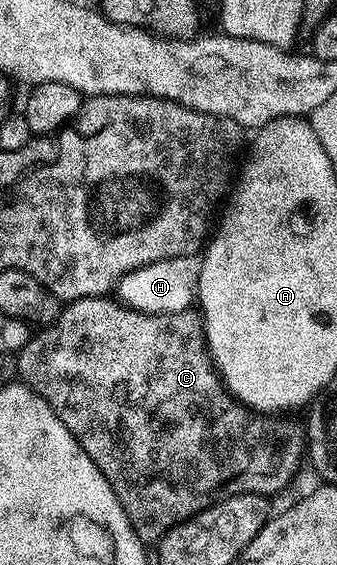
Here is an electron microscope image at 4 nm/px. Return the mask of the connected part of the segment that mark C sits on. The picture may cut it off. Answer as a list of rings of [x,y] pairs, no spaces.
[[[95,297],[93,299],[75,299],[67,302],[58,312],[58,318],[53,323],[43,326],[39,333],[31,334],[30,340],[22,346],[16,355],[16,375],[21,382],[34,390],[50,408],[64,421],[68,433],[76,437],[76,441],[92,457],[96,469],[104,473],[108,485],[116,493],[124,513],[128,513],[128,521],[138,538],[147,545],[157,544],[176,525],[191,519],[204,509],[222,499],[231,499],[237,495],[264,495],[274,497],[277,491],[282,491],[294,479],[298,466],[304,463],[304,452],[307,450],[305,434],[300,433],[300,427],[294,423],[281,423],[281,418],[271,417],[246,407],[231,394],[223,382],[214,360],[210,358],[210,349],[206,345],[206,329],[202,326],[202,317],[197,310],[177,311],[167,315],[149,315],[129,307],[126,303],[114,297]]]

